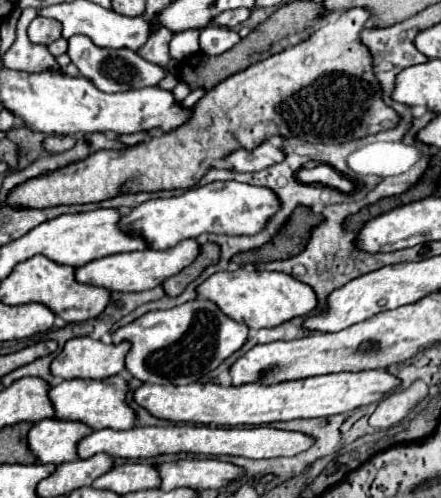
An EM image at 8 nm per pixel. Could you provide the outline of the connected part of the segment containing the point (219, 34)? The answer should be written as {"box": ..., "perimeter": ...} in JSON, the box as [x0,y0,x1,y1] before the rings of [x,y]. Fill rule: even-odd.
{"box":[200,25,242,55],"perimeter":[[[208,25],[200,33],[200,49],[206,55],[222,55],[224,51],[230,51],[236,43],[240,43],[240,39],[242,37],[234,29]]]}

